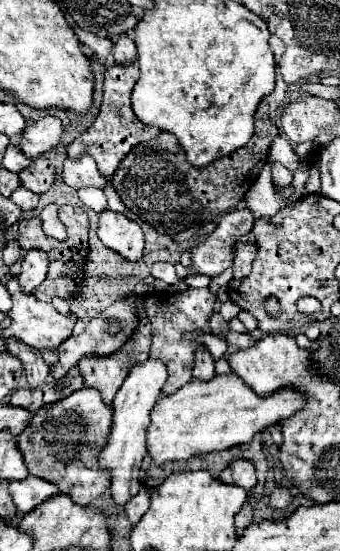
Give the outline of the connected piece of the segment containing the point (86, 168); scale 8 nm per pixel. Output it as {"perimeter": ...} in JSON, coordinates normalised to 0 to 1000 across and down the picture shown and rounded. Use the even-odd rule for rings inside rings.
{"perimeter":[[[244,283],[232,294],[197,287],[185,298],[185,327],[197,338],[209,338],[221,345],[256,341],[256,338],[303,345],[315,334],[326,334],[326,327],[291,312],[291,305],[268,283]]]}

